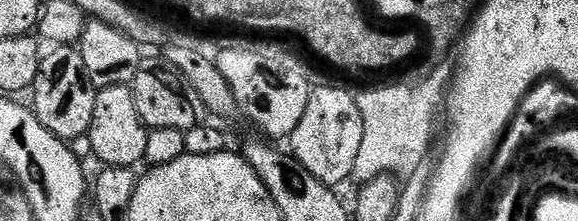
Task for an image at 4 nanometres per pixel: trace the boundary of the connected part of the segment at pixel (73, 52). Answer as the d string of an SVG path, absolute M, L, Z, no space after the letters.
M57 45L41 60L41 68L31 88L33 95L32 110L36 111L39 121L55 137L70 141L83 134L89 134L91 117L95 113L98 88L89 80L83 65L80 50L73 45Z

